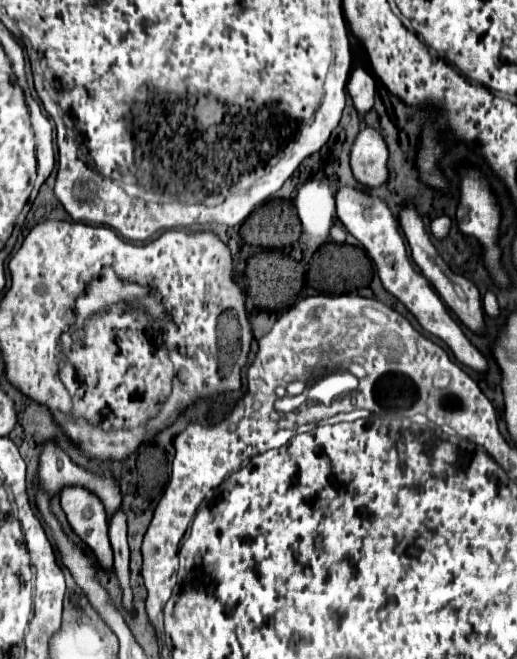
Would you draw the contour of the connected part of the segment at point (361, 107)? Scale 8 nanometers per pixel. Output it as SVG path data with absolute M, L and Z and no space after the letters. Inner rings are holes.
M356 68L352 72L350 82L348 82L348 94L350 94L350 98L354 102L354 108L360 116L370 112L370 108L374 106L376 86L374 86L372 76L364 68Z

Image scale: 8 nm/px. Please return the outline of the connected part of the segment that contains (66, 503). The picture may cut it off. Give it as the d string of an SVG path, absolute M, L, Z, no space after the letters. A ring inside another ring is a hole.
M64 488L60 494L62 510L74 534L92 550L102 570L112 570L112 548L102 502L84 488Z

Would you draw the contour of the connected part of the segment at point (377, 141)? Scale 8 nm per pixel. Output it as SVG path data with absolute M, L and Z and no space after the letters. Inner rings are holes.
M362 124L358 138L352 146L350 166L354 178L368 190L380 188L388 180L388 148L380 132Z

